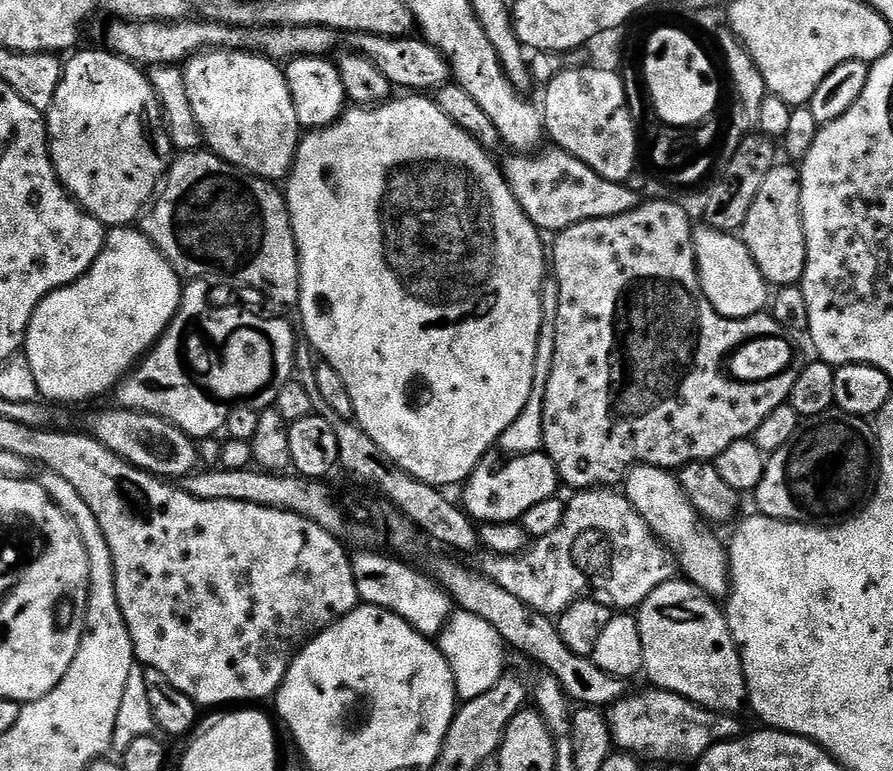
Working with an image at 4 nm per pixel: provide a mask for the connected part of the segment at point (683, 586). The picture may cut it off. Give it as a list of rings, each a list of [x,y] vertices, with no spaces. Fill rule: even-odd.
[[[673,578],[667,580],[662,586],[658,586],[640,603],[638,611],[635,613],[636,621],[638,622],[638,634],[642,634],[642,658],[644,659],[644,672],[649,676],[651,683],[657,688],[664,689],[665,692],[673,692],[682,698],[686,698],[690,702],[694,702],[703,708],[709,708],[712,712],[723,712],[725,714],[736,714],[741,710],[740,707],[745,707],[748,699],[748,687],[744,681],[744,671],[742,670],[742,662],[740,661],[740,652],[736,649],[734,638],[728,629],[728,617],[722,611],[715,599],[710,596],[705,596],[699,588],[695,588],[693,584],[689,584],[683,578]]]

